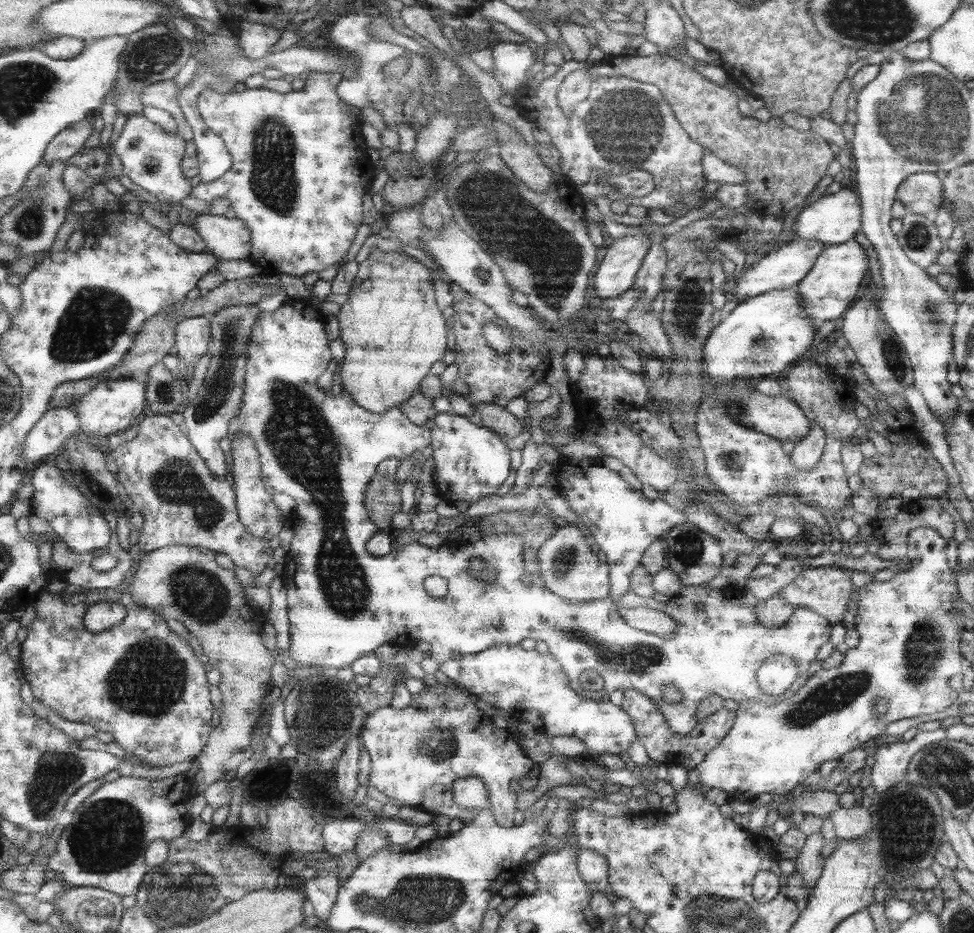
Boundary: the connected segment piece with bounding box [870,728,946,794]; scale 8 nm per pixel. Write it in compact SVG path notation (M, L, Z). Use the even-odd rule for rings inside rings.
M944 728L934 730L919 730L910 742L896 742L894 744L878 745L876 760L872 766L872 786L880 794L894 788L902 782L907 772L907 767L916 753L922 748L946 739Z

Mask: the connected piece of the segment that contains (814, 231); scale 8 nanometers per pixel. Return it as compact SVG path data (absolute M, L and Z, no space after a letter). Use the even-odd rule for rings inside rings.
M846 187L840 191L824 195L804 207L796 218L795 233L797 238L816 239L828 245L842 244L854 238L861 228L861 202L856 191Z

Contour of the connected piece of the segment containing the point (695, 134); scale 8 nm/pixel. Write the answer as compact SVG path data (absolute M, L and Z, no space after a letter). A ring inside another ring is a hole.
M662 50L650 56L622 54L618 57L610 57L599 66L568 74L557 88L557 99L562 110L569 112L575 104L582 102L589 95L593 78L600 76L624 76L644 84L656 85L691 139L700 144L702 148L710 151L716 158L743 172L743 186L747 190L745 205L754 214L774 215L780 220L784 220L790 210L798 208L808 200L808 196L812 194L816 184L824 178L828 164L836 157L837 151L832 144L812 130L798 131L789 127L788 121L782 117L770 117L768 122L758 122L754 117L744 116L738 110L740 99L734 91L730 91L726 86L723 87L706 80L695 68L684 65L677 55Z

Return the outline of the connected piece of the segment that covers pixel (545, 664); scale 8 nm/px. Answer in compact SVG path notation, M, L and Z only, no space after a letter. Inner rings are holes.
M498 644L473 655L462 655L441 665L441 671L488 709L500 708L513 720L532 724L547 739L572 736L580 739L588 755L619 755L637 741L630 716L611 701L589 700L569 685L556 659L536 650L526 652L518 644Z

